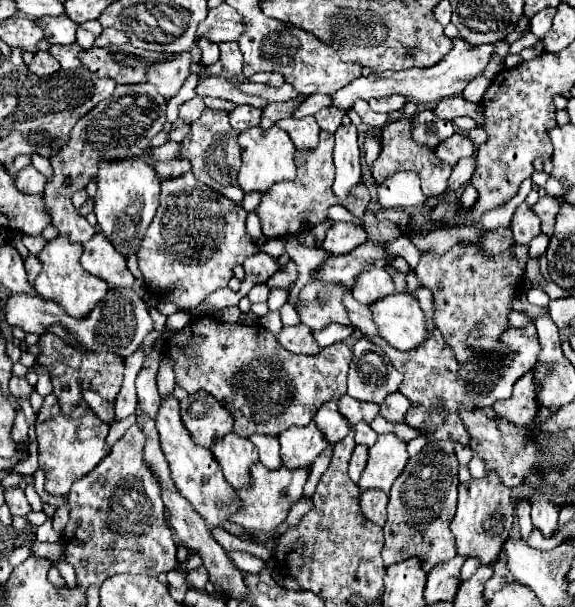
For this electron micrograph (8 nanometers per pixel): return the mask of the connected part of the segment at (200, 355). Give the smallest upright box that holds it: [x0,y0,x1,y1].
[168,319,352,437]

